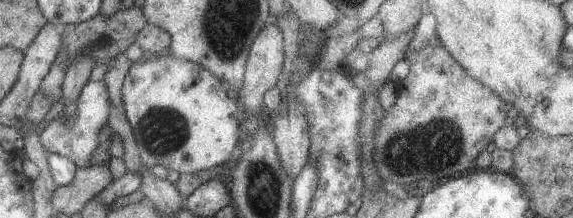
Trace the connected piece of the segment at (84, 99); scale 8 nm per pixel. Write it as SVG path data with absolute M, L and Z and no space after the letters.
M102 79L99 82L90 81L81 94L76 118L66 120L62 113L50 122L41 133L41 139L53 154L67 156L77 163L80 168L91 168L95 166L95 153L101 147L101 131L110 123L112 116L112 93L109 86Z

